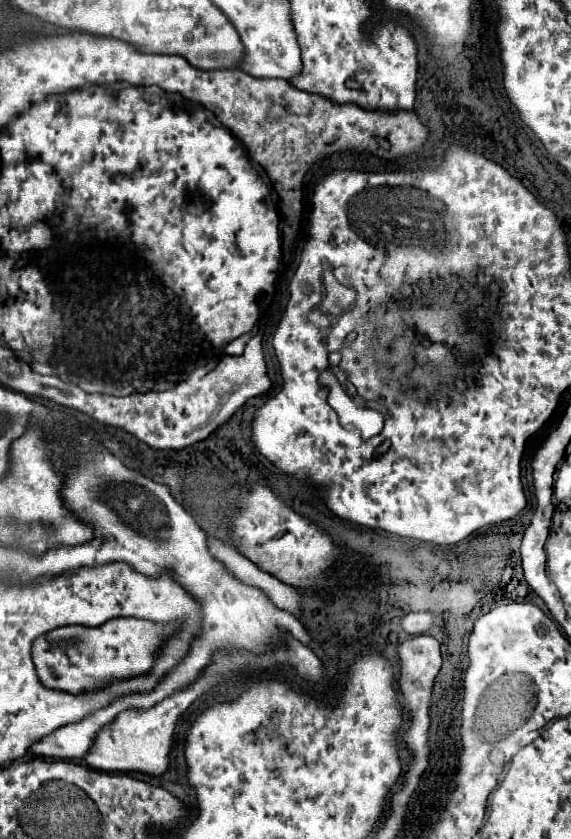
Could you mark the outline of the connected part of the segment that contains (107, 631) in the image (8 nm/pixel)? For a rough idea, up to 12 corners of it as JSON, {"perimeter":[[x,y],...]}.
{"perimeter":[[141,619],[33,643],[45,687],[85,693],[151,669],[177,631]]}

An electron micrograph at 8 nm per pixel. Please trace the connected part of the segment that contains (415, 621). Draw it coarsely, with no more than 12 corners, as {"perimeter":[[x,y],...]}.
{"perimeter":[[407,613],[401,629],[425,633],[433,623],[431,613]]}

